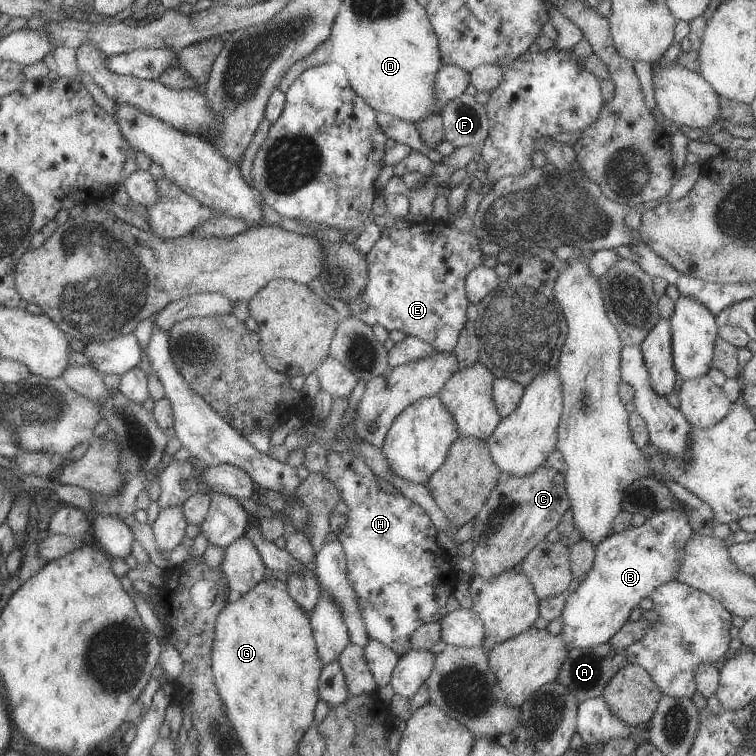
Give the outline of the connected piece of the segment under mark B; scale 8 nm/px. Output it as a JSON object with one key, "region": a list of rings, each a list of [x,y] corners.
{"region":[[[663,510],[653,512],[640,526],[631,525],[621,532],[611,532],[596,544],[591,568],[573,593],[565,592],[560,635],[566,646],[591,648],[607,643],[627,622],[629,612],[640,600],[650,596],[661,584],[677,581],[685,545],[693,534],[686,512]]]}

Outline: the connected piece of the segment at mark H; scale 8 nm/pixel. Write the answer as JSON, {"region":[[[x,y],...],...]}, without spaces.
{"region":[[[328,449],[325,455],[326,465],[321,474],[331,482],[332,485],[338,490],[340,500],[346,505],[346,513],[344,514],[346,525],[342,528],[341,532],[338,532],[336,539],[342,546],[344,555],[346,556],[346,571],[348,581],[354,588],[354,595],[357,599],[358,607],[365,625],[365,630],[369,639],[375,639],[377,642],[389,647],[398,657],[404,655],[410,650],[410,640],[412,634],[425,623],[432,623],[439,621],[440,618],[447,614],[445,609],[445,601],[447,597],[451,595],[454,586],[457,582],[457,570],[453,567],[453,559],[451,556],[437,544],[436,528],[433,526],[432,520],[427,516],[427,513],[417,504],[411,502],[408,498],[402,496],[401,493],[387,492],[381,490],[377,485],[377,476],[374,472],[362,461],[361,457],[354,455],[351,451],[335,452]]]}

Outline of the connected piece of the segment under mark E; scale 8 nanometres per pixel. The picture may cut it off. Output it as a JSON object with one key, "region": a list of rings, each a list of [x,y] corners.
{"region":[[[427,221],[410,223],[401,229],[385,229],[379,239],[364,255],[367,263],[367,278],[364,291],[354,299],[347,299],[350,316],[367,326],[379,324],[388,332],[400,330],[405,336],[416,336],[430,344],[435,351],[452,353],[457,337],[465,324],[465,308],[469,304],[464,287],[465,275],[484,260],[477,237],[470,232],[461,232],[449,222]]]}

